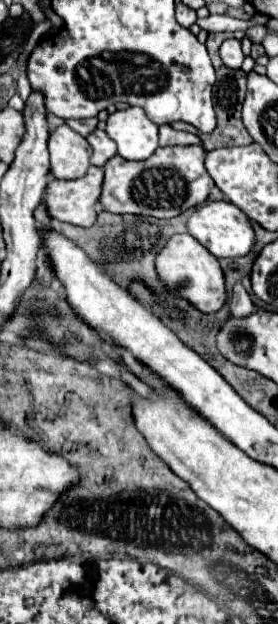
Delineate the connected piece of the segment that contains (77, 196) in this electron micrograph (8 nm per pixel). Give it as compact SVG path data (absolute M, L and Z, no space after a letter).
M89 166L87 174L83 178L77 178L77 180L51 180L47 184L47 188L45 188L43 204L45 204L45 208L47 208L47 212L49 212L49 216L53 220L69 222L69 224L75 224L75 226L89 228L97 220L95 204L99 202L101 186L103 186L103 168Z

